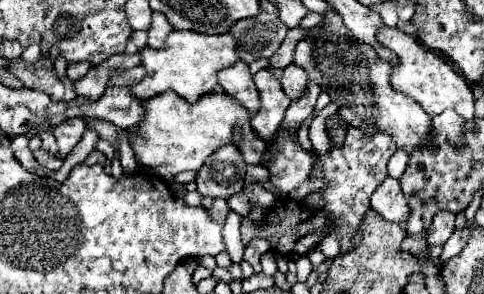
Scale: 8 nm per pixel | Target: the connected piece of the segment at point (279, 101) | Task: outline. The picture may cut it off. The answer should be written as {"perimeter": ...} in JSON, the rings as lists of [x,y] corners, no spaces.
{"perimeter":[[[268,70],[256,72],[254,82],[258,86],[262,102],[260,102],[260,110],[256,112],[250,124],[252,124],[252,130],[262,140],[270,140],[278,132],[284,120],[284,114],[290,106],[290,98],[284,94],[282,84]]]}

